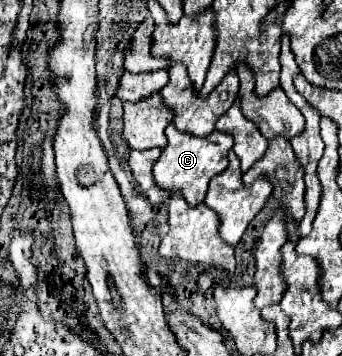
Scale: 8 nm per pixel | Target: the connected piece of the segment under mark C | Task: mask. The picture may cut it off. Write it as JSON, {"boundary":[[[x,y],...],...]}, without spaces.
{"boundary":[[[169,124],[165,128],[165,136],[169,140],[169,144],[163,148],[161,158],[157,160],[157,164],[153,166],[153,178],[155,182],[169,190],[169,192],[177,192],[181,190],[185,200],[193,206],[193,204],[201,204],[205,200],[205,192],[209,186],[209,180],[217,174],[221,174],[227,168],[227,152],[233,146],[231,136],[227,136],[225,132],[217,132],[213,130],[211,136],[199,138],[193,136],[189,132],[181,132],[177,130],[173,124]]]}

